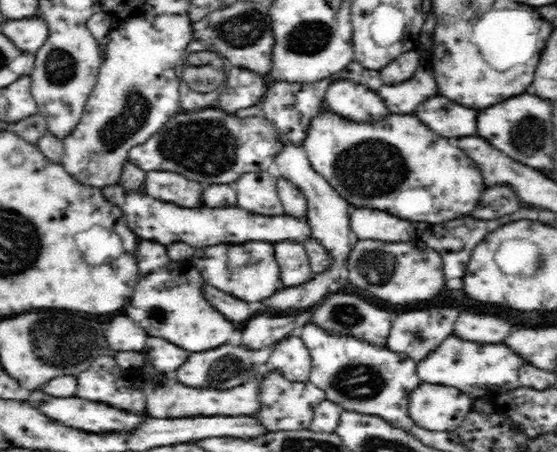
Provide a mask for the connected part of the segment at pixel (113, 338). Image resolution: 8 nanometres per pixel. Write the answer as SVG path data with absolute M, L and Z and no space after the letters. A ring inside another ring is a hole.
M115 317L107 325L107 345L109 353L117 351L142 351L147 333L135 325L129 317Z

